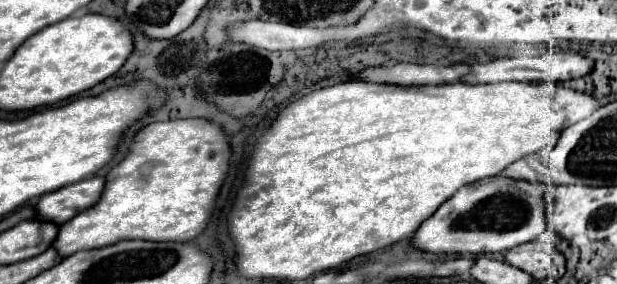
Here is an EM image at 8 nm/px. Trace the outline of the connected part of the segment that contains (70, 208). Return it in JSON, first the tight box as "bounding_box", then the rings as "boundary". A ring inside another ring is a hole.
{"bounding_box":[36,176,106,224],"boundary":[[[94,176],[88,180],[80,180],[76,184],[64,186],[52,194],[44,194],[36,204],[38,218],[50,220],[54,224],[62,224],[72,220],[80,210],[88,210],[98,204],[100,194],[104,192],[106,178]]]}

